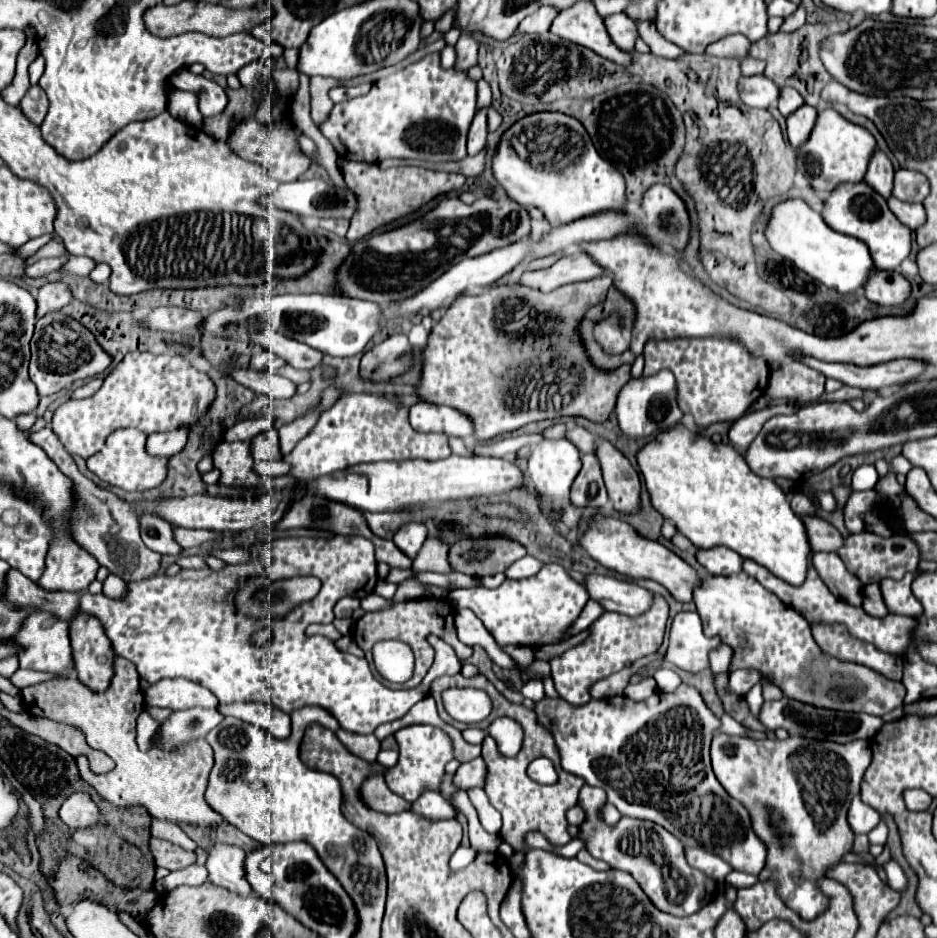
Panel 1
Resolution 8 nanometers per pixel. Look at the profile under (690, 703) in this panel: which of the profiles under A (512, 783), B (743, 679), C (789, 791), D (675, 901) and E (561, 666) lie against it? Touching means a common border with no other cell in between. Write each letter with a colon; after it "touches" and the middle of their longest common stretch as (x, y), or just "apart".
A: touches (554, 740)
B: apart
C: touches (741, 803)
D: touches (657, 824)
E: touches (574, 704)

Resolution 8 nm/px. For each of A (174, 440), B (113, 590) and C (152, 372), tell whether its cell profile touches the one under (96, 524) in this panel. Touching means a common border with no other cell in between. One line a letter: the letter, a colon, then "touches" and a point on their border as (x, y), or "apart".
A: apart
B: touches (119, 576)
C: touches (60, 441)

